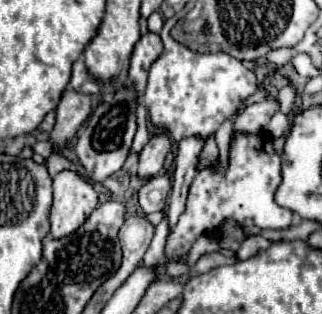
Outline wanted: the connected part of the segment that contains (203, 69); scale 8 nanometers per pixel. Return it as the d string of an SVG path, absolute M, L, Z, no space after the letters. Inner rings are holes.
M176 19L164 21L164 29L160 33L164 53L150 67L144 105L158 133L166 133L172 141L178 143L186 137L208 139L216 133L220 123L236 117L244 99L258 91L258 81L254 71L246 69L238 59L226 53L198 55L176 43L170 37L170 29L174 27L174 23Z

